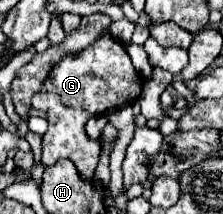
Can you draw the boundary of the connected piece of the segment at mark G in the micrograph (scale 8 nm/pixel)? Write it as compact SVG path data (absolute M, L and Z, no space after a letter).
M104 33L98 41L94 41L94 45L88 45L80 53L64 57L58 65L54 65L54 71L48 73L42 89L32 97L32 107L48 113L48 131L42 137L42 163L54 165L60 159L70 159L76 163L82 179L90 181L98 163L100 141L86 135L86 121L110 107L136 101L140 93L140 77L134 71L124 45L112 39L110 33Z

